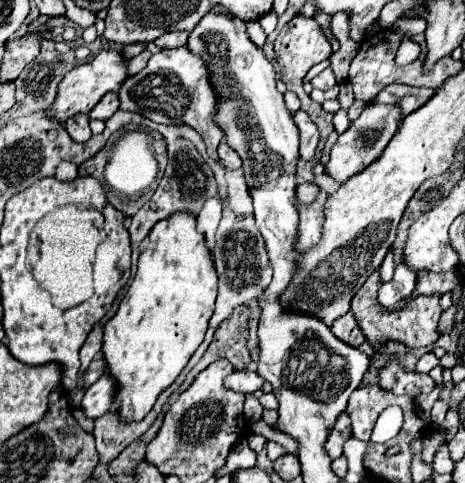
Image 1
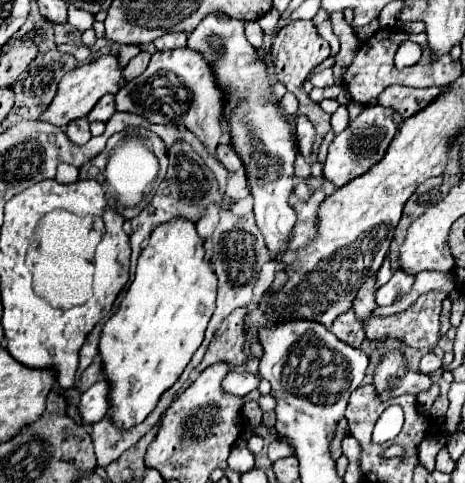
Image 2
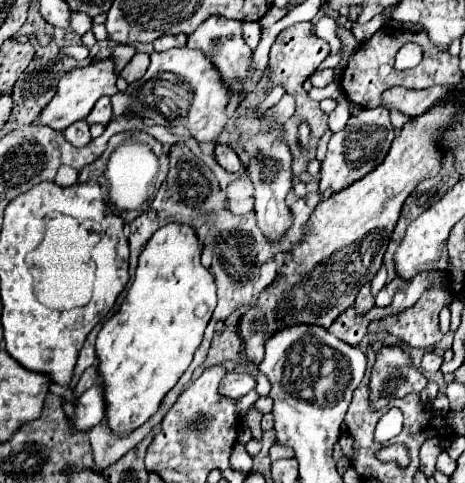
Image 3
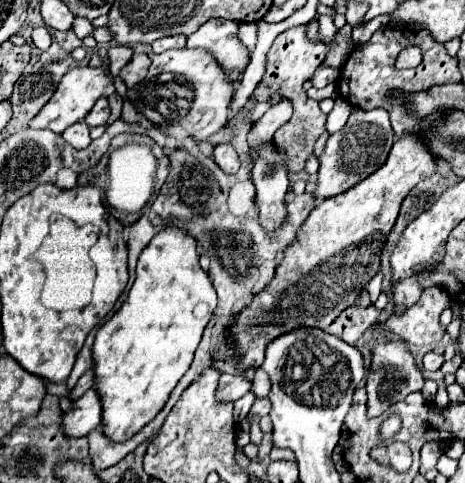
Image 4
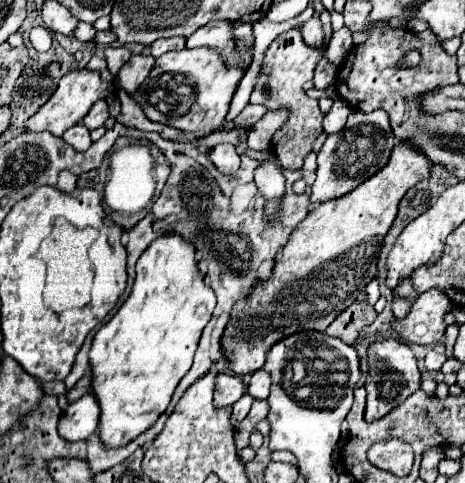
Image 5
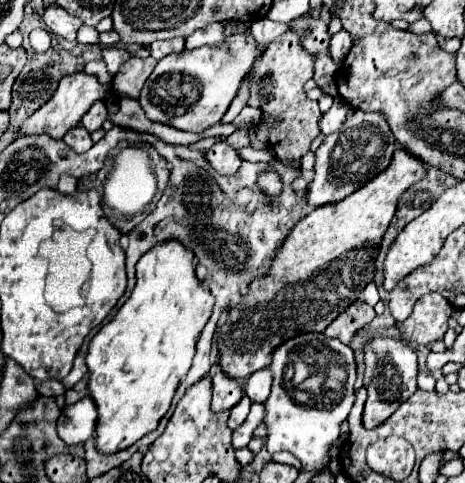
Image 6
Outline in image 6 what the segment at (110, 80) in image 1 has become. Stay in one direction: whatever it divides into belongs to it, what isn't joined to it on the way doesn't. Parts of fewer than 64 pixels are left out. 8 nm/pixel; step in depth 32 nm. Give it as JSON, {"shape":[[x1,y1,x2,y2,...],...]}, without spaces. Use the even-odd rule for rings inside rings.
{"shape":[[86,72,64,76,64,80,60,80,56,94,44,106,40,106,32,116,28,116,22,122,16,136,20,138,20,136,30,136,30,134,48,134,48,136,60,140,70,128,76,128,80,124,82,114,88,112,88,108,96,100,102,100,108,92,110,92,110,84,100,84,96,76,88,76]]}

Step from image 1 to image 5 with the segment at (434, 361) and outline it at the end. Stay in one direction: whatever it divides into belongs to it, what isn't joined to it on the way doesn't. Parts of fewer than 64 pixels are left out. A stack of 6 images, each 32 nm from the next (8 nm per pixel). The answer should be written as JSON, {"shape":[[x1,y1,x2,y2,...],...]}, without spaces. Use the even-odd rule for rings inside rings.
{"shape":[[430,350,430,354,426,354,426,360,424,360,424,364,426,364,426,368,428,368,430,372,434,372,434,370,438,372,446,360,448,360,448,356,446,356,446,354,440,354,440,352,434,352,434,350]]}

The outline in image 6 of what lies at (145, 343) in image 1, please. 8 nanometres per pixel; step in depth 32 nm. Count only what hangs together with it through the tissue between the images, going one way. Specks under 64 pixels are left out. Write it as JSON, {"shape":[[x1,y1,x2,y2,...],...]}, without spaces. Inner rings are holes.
{"shape":[[168,240,168,244,158,244,152,252,146,252,136,264,136,288,124,306,116,312,114,320,104,324,98,334,88,344,86,366,88,366,88,396,80,402,68,406,58,418,58,436,68,444,84,444,94,436,96,428,96,450,100,454,114,454,136,444,166,416,178,382,192,366,196,352,196,340,210,318,214,296,202,286,194,272,194,256,182,244]]}

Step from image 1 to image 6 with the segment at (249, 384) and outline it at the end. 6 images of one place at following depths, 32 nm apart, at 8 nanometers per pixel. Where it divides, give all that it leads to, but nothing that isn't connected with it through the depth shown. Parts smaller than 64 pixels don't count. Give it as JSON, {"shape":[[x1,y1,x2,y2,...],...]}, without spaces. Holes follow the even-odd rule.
{"shape":[[222,372,214,374,212,378,212,412,222,412,222,410,230,410,234,408,242,398,242,386,228,378,222,376]]}

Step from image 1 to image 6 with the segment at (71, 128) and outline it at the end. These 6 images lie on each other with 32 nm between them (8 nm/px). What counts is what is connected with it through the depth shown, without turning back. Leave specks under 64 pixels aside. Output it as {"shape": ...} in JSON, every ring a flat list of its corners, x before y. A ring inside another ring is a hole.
{"shape":[[76,126,76,128,72,128,72,130,68,130,66,134,64,134,64,138,62,138,74,152,78,152,78,154,82,154,82,152,88,152,90,148,92,148,92,140,90,140,90,134,88,132,84,132,84,128,80,128,80,126]]}

